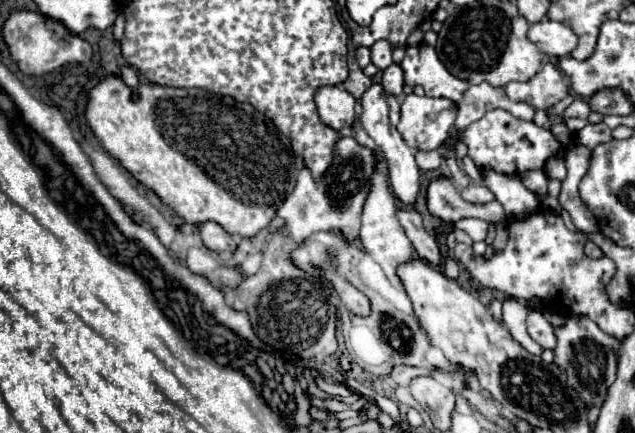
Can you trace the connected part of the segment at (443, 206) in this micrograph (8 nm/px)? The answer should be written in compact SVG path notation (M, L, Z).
M439 176L429 182L427 206L429 206L429 212L435 218L443 220L445 224L455 224L463 218L479 218L485 222L499 222L505 216L503 206L497 200L493 200L489 204L465 202L459 196L459 192L455 190L451 178L447 178L447 176Z

